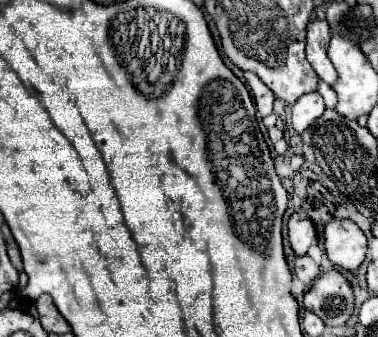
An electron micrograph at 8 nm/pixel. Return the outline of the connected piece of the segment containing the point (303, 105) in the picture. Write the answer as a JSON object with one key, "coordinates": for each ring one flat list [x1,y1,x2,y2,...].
{"coordinates":[[307,93,301,95,293,105,291,105,291,125,297,133,303,133,315,119,321,117,321,111,325,111,325,103,321,95,317,93]]}

